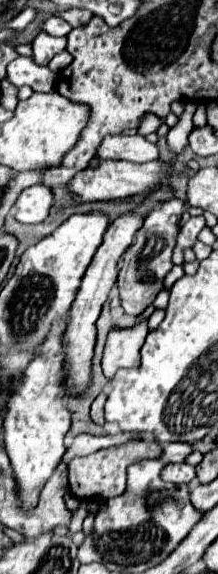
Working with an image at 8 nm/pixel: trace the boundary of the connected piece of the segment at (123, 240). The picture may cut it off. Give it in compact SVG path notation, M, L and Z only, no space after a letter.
M151 201L145 203L145 207L137 207L133 211L127 211L123 215L119 215L109 229L105 231L103 243L97 249L89 269L85 271L85 277L81 281L81 287L77 291L77 297L71 305L71 319L69 319L69 327L65 331L65 351L67 351L67 359L73 359L73 367L69 369L69 387L73 389L73 393L81 393L87 389L89 379L91 379L91 359L93 359L93 347L95 347L95 337L97 337L97 329L95 329L95 321L99 319L101 313L101 305L107 299L109 289L115 285L117 281L117 263L121 259L121 255L125 253L125 249L133 243L133 237L137 233L137 229L141 229L141 221L145 221L145 213L149 213L151 209Z

